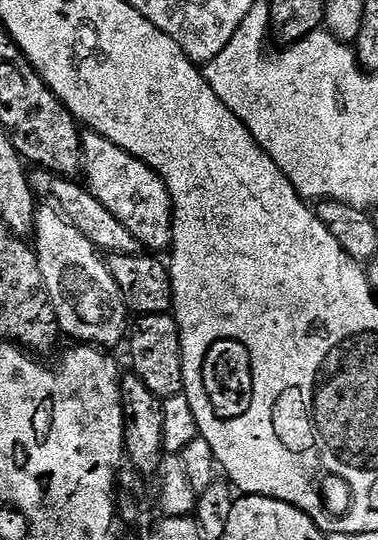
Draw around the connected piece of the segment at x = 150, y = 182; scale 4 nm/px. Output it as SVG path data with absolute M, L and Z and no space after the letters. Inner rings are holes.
M87 130L83 138L83 170L86 187L139 240L144 249L155 254L166 253L173 242L171 195L162 178L143 160L129 154L121 146L109 142L101 134Z

